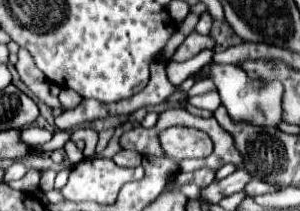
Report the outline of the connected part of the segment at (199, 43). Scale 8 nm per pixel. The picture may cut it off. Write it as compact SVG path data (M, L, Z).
M191 32L191 34L185 38L185 42L175 50L175 54L171 56L171 60L175 60L175 62L189 60L189 58L193 58L195 54L199 54L203 48L213 48L213 38Z

